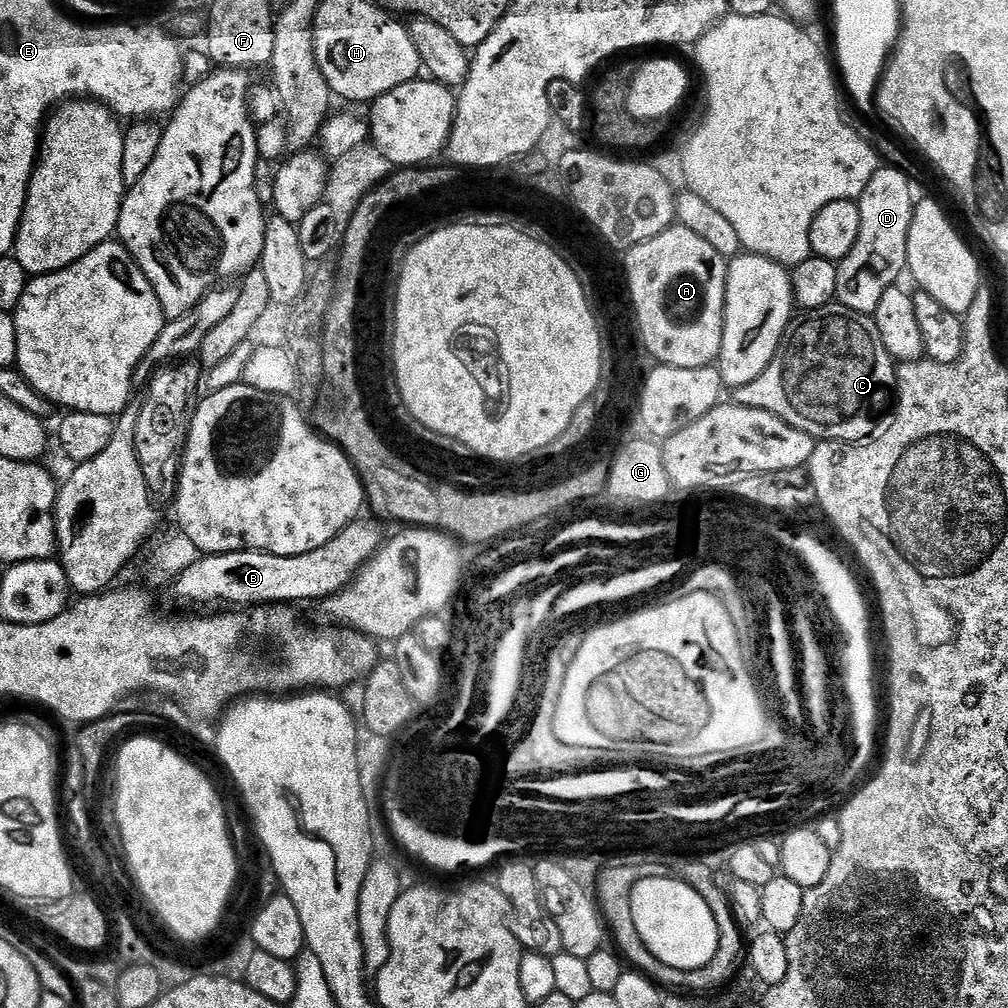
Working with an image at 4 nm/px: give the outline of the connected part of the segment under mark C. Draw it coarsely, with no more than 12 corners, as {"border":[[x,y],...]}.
{"border":[[871,315],[793,319],[735,389],[817,442],[864,442],[897,399]]}

